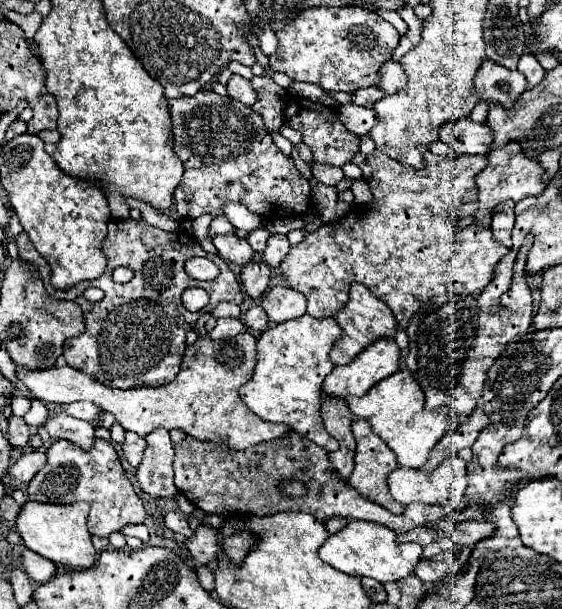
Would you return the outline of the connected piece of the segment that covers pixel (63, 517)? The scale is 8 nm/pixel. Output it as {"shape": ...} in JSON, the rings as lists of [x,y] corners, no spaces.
{"shape":[[[25,502],[17,516],[17,532],[23,538],[23,544],[37,552],[39,556],[63,564],[69,568],[91,568],[95,562],[95,548],[91,544],[91,534],[87,530],[87,502],[77,504],[41,504],[41,502]]]}

